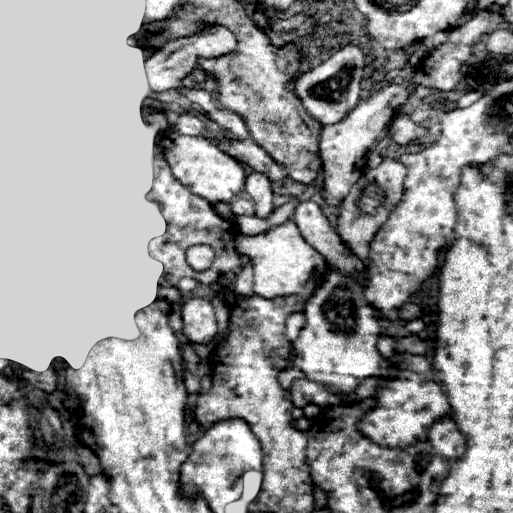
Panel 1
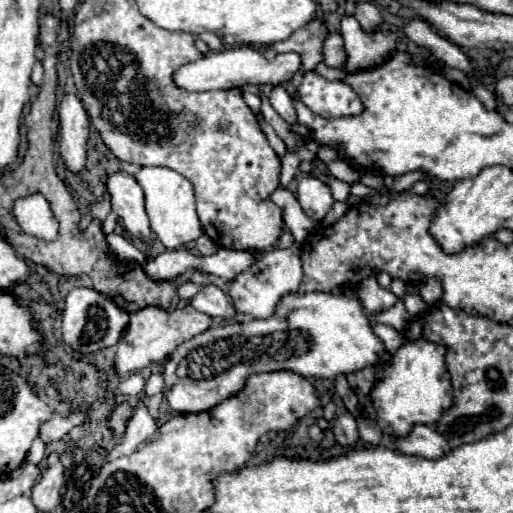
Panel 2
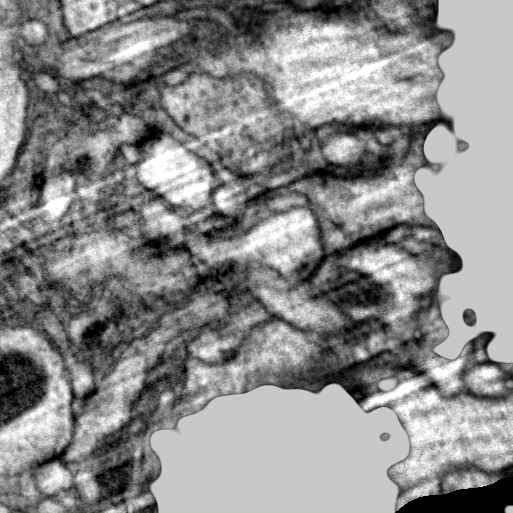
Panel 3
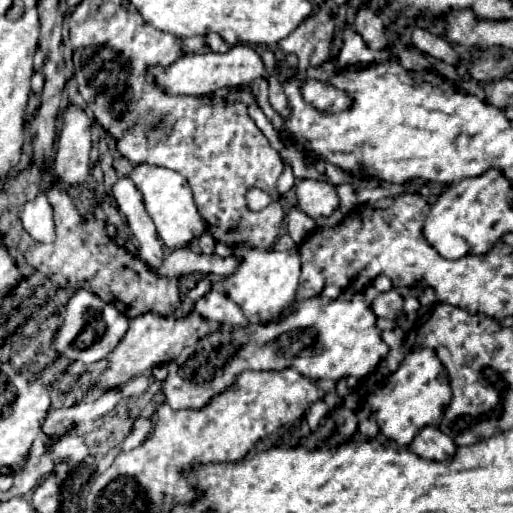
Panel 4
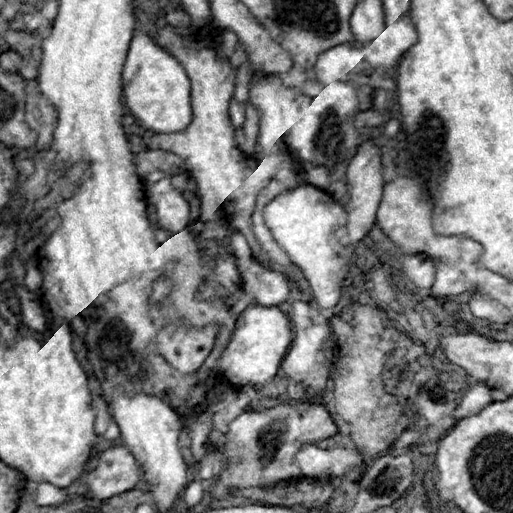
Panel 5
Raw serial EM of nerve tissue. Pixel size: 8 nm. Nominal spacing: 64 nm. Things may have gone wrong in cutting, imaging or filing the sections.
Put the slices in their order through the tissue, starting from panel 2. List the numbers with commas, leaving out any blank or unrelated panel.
2, 4, 1, 3, 5

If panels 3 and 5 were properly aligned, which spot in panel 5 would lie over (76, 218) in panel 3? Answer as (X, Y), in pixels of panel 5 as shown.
(320, 435)

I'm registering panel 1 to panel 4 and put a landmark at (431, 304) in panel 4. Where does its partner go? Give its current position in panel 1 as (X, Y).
(305, 431)

